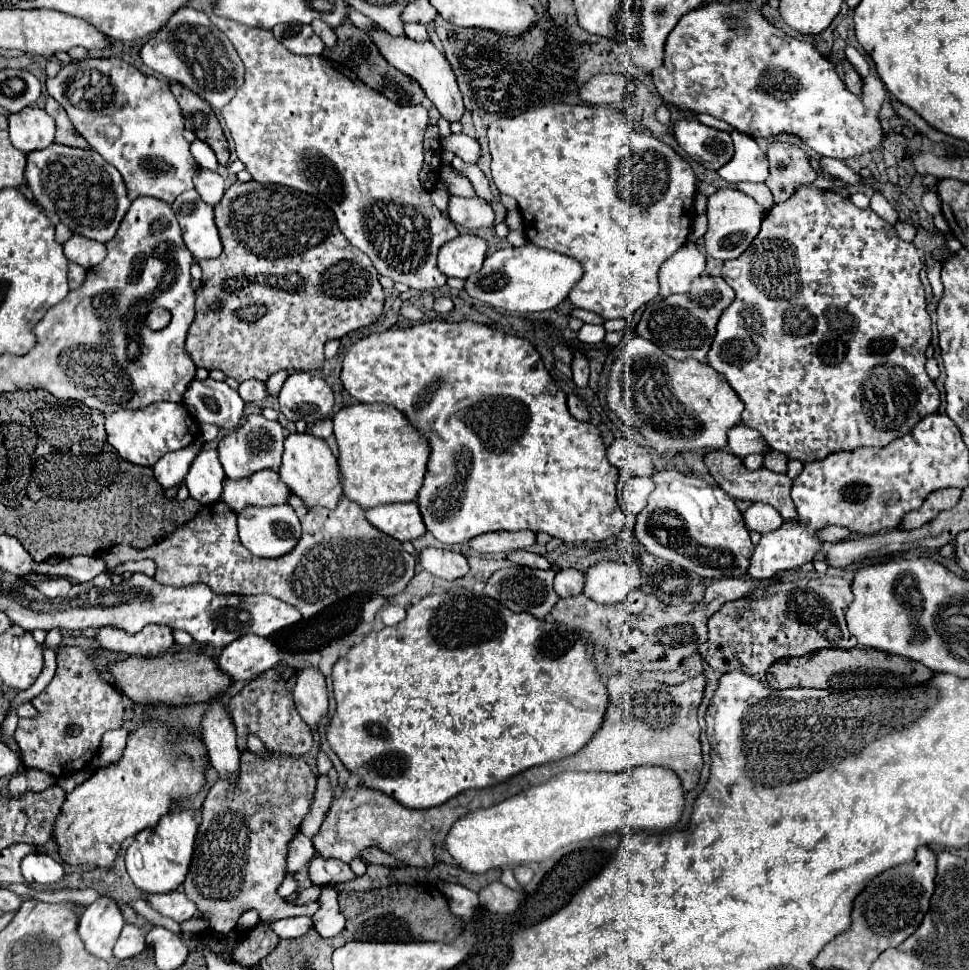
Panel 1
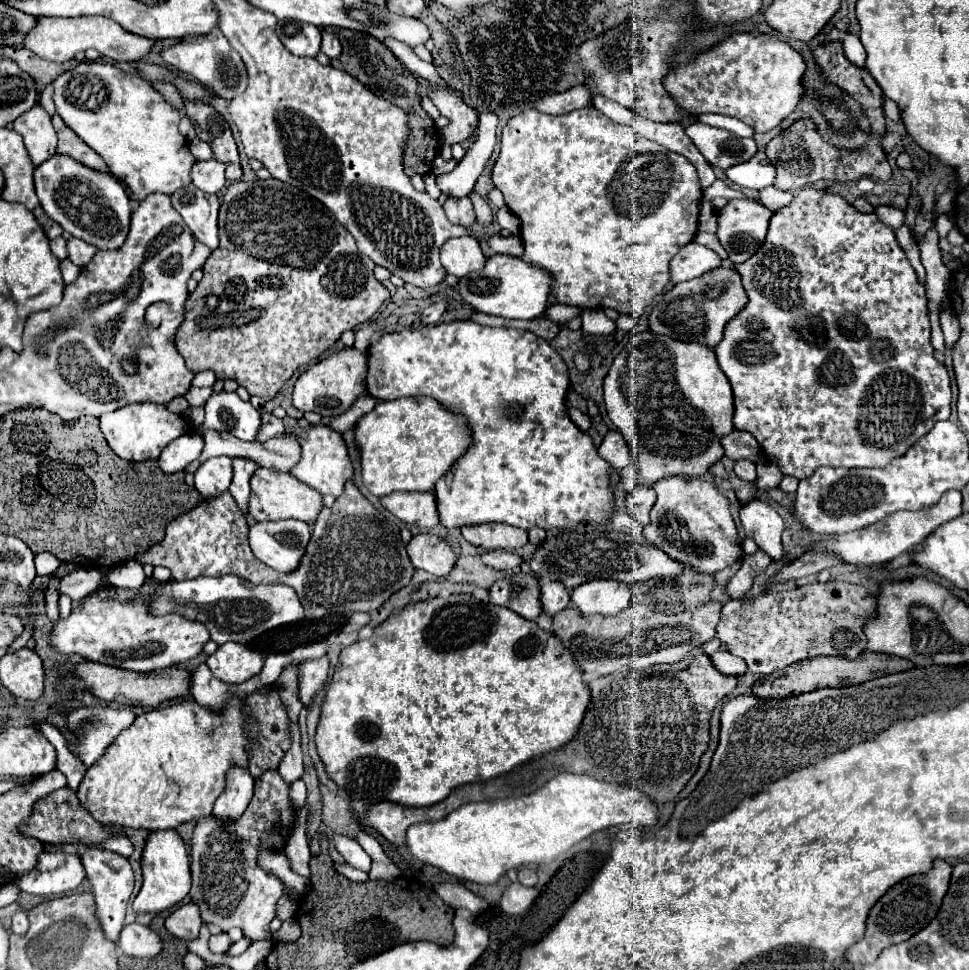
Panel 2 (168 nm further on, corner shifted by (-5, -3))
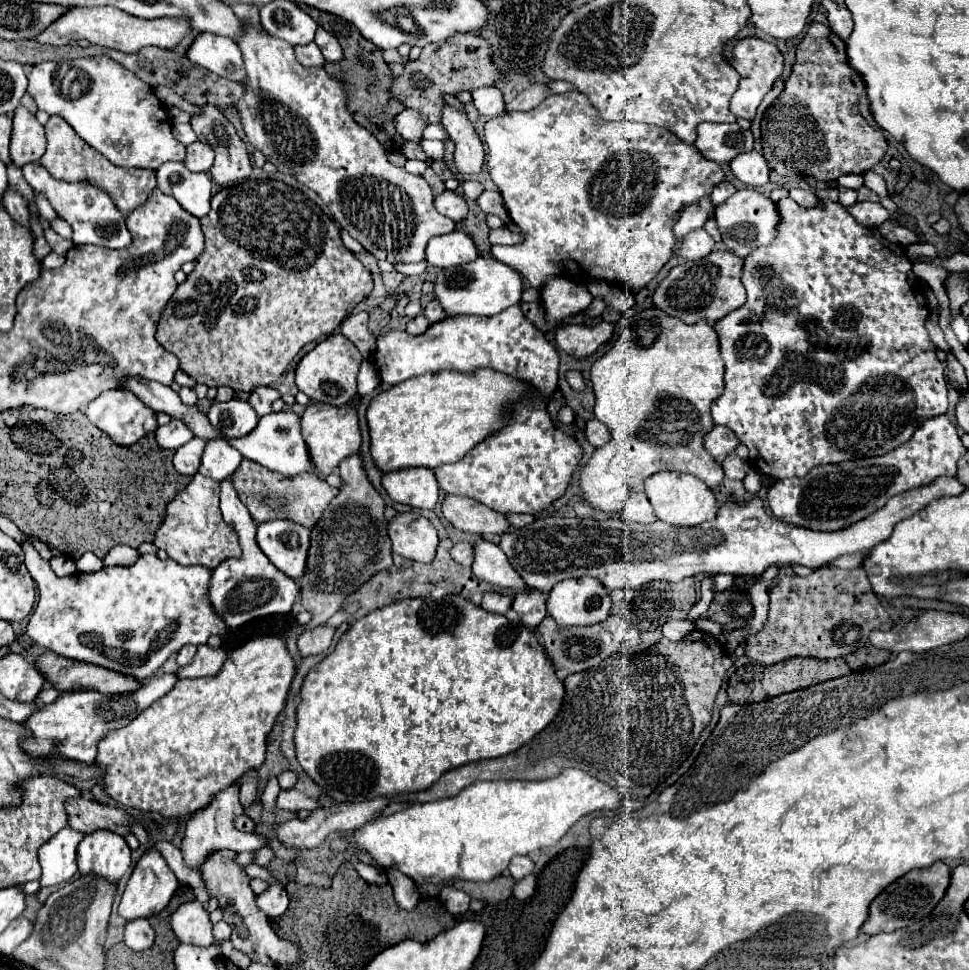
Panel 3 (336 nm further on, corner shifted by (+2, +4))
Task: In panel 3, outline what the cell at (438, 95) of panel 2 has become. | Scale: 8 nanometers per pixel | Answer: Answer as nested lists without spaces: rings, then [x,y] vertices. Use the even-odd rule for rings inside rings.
[[[445,105],[443,107],[443,115],[441,115],[441,123],[445,125],[449,137],[455,141],[457,149],[455,149],[455,167],[459,173],[467,173],[467,175],[475,175],[481,171],[483,167],[483,145],[479,135],[475,133],[471,121],[467,119],[467,115],[453,107],[453,105]]]

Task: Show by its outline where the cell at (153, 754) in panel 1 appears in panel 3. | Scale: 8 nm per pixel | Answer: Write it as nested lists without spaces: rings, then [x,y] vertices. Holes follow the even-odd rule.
[[[257,637],[257,639],[247,641],[247,643],[241,645],[239,649],[235,649],[235,651],[229,655],[229,659],[225,661],[223,669],[221,669],[217,675],[213,675],[213,677],[199,677],[199,679],[179,679],[177,685],[175,685],[165,697],[161,697],[161,699],[155,701],[149,709],[145,709],[145,713],[139,713],[129,725],[121,727],[119,731],[113,731],[113,733],[105,735],[105,737],[99,741],[95,763],[97,763],[97,767],[103,769],[103,777],[99,779],[99,785],[103,787],[105,795],[111,797],[117,805],[121,805],[121,807],[125,807],[125,809],[137,809],[137,811],[145,811],[145,813],[159,813],[159,815],[163,815],[163,817],[167,817],[167,819],[181,819],[181,817],[193,815],[195,811],[199,811],[201,807],[205,807],[217,791],[229,787],[229,785],[235,783],[245,771],[249,771],[249,769],[253,769],[253,767],[261,767],[261,763],[265,761],[265,751],[267,751],[267,747],[265,747],[265,737],[267,737],[267,733],[271,731],[271,727],[273,727],[273,723],[275,723],[275,717],[279,715],[279,711],[281,711],[283,705],[285,705],[285,697],[287,697],[287,691],[289,691],[289,685],[291,685],[293,673],[295,673],[293,665],[295,665],[295,663],[293,663],[293,659],[291,659],[289,653],[287,653],[287,647],[285,647],[283,637]]]

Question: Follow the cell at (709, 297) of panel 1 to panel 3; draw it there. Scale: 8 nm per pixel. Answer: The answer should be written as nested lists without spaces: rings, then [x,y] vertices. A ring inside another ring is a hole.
[[[711,251],[701,261],[687,261],[675,265],[655,289],[651,297],[653,307],[663,313],[669,313],[671,317],[685,321],[687,325],[693,325],[693,321],[701,321],[701,319],[713,325],[721,317],[725,317],[727,313],[735,311],[745,303],[741,269],[743,269],[743,259],[733,255],[731,251]]]

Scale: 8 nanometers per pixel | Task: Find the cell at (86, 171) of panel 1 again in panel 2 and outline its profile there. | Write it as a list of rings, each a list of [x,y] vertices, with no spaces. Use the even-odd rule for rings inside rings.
[[[52,156],[34,168],[34,188],[44,212],[72,236],[98,250],[118,250],[126,242],[130,226],[130,200],[124,188],[110,174],[92,172],[68,156]]]

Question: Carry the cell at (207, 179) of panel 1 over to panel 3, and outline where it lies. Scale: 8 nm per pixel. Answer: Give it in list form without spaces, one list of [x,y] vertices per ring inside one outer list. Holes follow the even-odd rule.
[[[195,141],[193,145],[187,145],[187,157],[185,157],[185,167],[191,173],[207,173],[213,167],[215,153],[211,145]]]

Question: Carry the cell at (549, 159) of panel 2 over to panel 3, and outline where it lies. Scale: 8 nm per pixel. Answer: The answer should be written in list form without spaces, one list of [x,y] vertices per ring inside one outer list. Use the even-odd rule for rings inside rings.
[[[569,91],[561,95],[551,95],[547,97],[541,105],[535,109],[521,113],[521,111],[505,111],[499,117],[493,117],[485,123],[485,143],[489,147],[487,151],[487,171],[491,175],[491,181],[499,187],[499,193],[503,195],[505,207],[511,215],[511,219],[517,223],[517,227],[523,233],[523,241],[519,245],[493,245],[491,255],[499,261],[505,261],[513,269],[517,269],[525,281],[529,281],[531,287],[541,289],[547,279],[553,277],[569,277],[569,271],[573,277],[577,277],[581,283],[587,281],[607,281],[611,285],[625,285],[629,293],[639,293],[643,287],[649,285],[651,279],[657,277],[657,273],[671,261],[673,257],[673,245],[675,245],[675,233],[673,227],[679,221],[679,215],[685,205],[701,199],[711,191],[711,183],[721,183],[725,181],[725,175],[721,167],[709,159],[705,159],[693,145],[685,145],[677,135],[669,133],[663,127],[655,125],[645,125],[645,123],[631,123],[631,121],[605,121],[599,117],[597,109],[591,105],[591,101],[579,93],[579,91]]]

